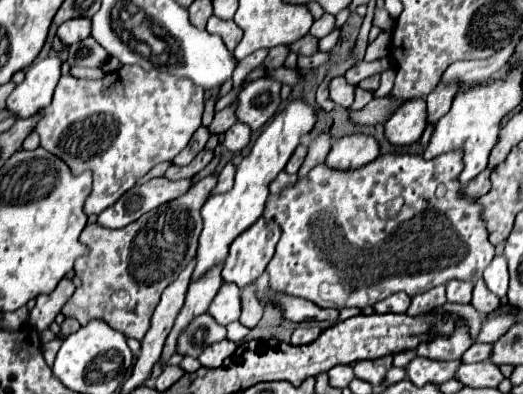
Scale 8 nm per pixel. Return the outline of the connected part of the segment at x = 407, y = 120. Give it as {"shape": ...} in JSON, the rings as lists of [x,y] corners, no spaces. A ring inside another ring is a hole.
{"shape":[[[414,98],[406,100],[394,112],[394,116],[384,126],[384,132],[390,144],[408,146],[422,136],[424,128],[426,128],[426,100]]]}

